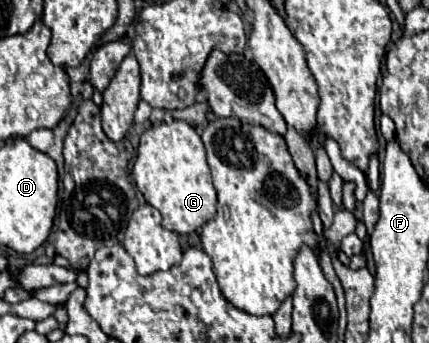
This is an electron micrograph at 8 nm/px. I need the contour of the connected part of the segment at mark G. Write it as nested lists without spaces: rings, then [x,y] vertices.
[[[173,120],[171,124],[151,126],[147,132],[143,132],[131,174],[147,204],[161,212],[163,226],[167,230],[191,234],[205,222],[213,220],[217,212],[217,196],[211,184],[205,148],[201,136],[187,122]]]

